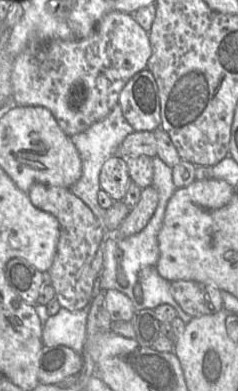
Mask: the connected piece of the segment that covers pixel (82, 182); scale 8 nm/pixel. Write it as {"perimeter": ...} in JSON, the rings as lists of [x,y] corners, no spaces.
{"perimeter":[[[117,103],[105,118],[95,122],[83,132],[70,136],[82,161],[82,175],[70,187],[70,191],[91,209],[99,221],[104,220],[107,210],[103,209],[98,203],[98,192],[101,189],[99,183],[101,168],[106,160],[118,153],[124,139],[134,131],[133,127],[124,117],[120,105]]]}

